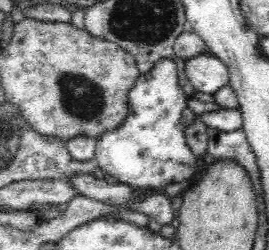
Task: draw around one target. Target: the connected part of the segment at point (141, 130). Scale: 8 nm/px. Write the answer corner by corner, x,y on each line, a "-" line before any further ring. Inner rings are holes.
171,59
160,60
148,72
140,74
127,92
127,116
113,130
103,132
96,140
94,158
105,175
115,177
119,184
125,184
134,190
164,192
171,184
184,181
192,182
198,171
197,159
186,144
185,125
182,123
182,112
188,107
189,97
183,92
178,81
178,70

